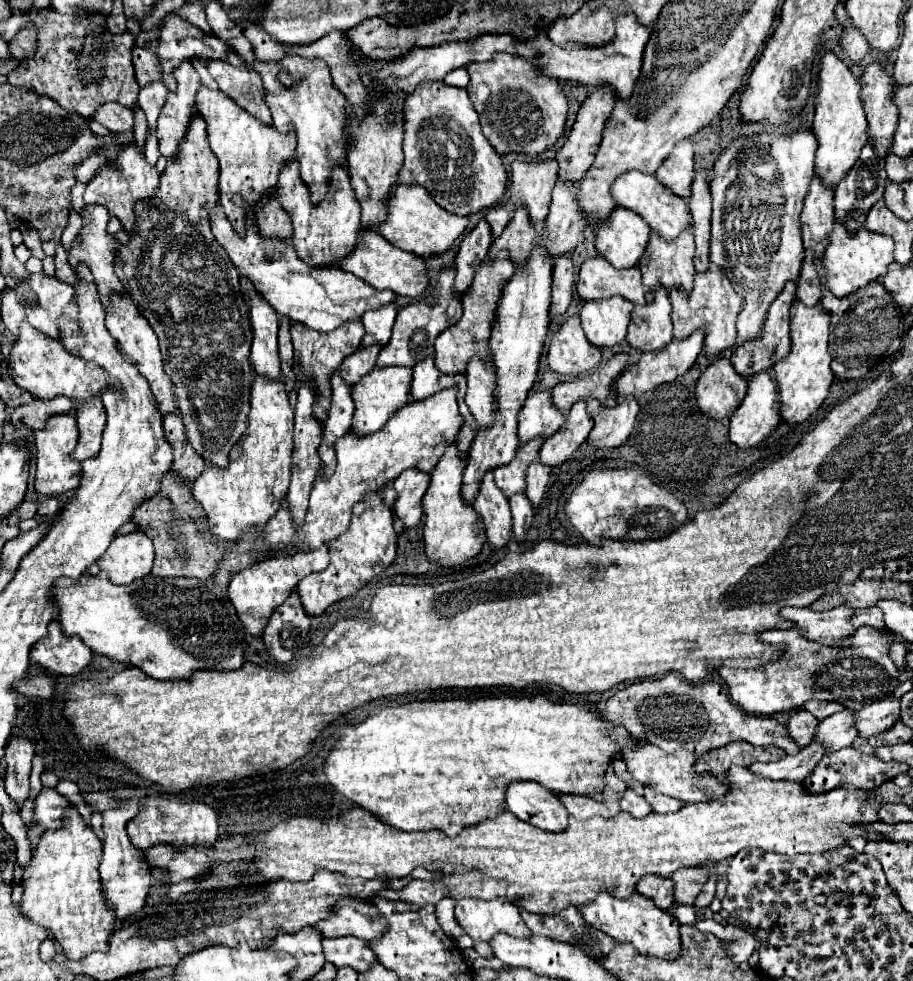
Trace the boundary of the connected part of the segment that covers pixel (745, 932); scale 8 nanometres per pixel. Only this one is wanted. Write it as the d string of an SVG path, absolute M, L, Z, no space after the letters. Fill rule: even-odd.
M702 920L694 928L702 932L712 932L718 940L729 943L725 951L735 963L748 962L753 951L759 946L751 929L744 926L722 926L716 920Z

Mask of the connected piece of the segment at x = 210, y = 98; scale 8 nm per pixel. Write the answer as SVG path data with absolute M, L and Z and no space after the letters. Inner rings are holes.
M202 86L196 96L196 108L206 122L210 150L220 162L220 204L234 230L240 236L246 236L246 216L262 202L262 198L270 196L276 190L280 170L296 152L296 136L294 132L280 134L274 126L258 122L220 90L214 92ZM234 194L242 196L242 206L236 206L232 202Z

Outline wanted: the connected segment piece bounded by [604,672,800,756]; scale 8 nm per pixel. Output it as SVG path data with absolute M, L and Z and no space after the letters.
M670 672L658 680L646 680L630 684L628 688L616 692L604 710L610 722L622 722L626 730L642 738L644 742L656 744L666 752L690 750L702 756L714 748L722 748L730 742L748 742L752 746L776 746L786 754L800 752L800 746L788 736L786 726L774 718L750 716L742 712L728 696L726 688L718 682L704 682L702 686L690 684L678 674Z

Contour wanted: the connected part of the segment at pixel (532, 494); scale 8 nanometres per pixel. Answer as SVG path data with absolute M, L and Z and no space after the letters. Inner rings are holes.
M538 460L530 464L530 468L528 468L528 478L526 478L526 482L528 482L528 486L526 486L526 496L528 496L528 500L532 502L534 508L538 508L540 502L542 502L544 490L546 490L546 486L548 486L548 478L550 478L550 468L548 468L548 466L540 464Z

